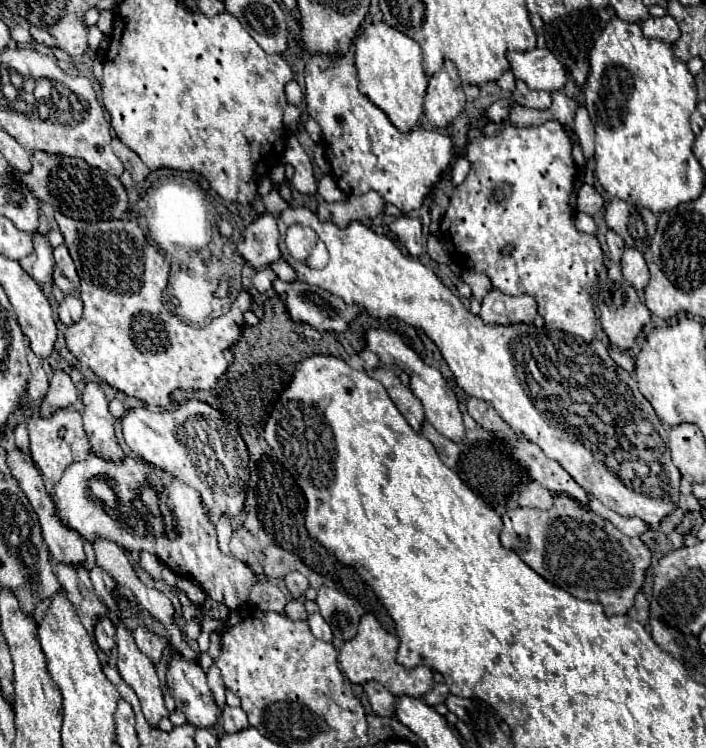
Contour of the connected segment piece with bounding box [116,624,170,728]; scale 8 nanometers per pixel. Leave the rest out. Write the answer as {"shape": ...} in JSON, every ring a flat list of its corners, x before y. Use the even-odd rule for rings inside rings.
{"shape":[[122,624,116,628,116,642,118,642,118,672,140,698,146,722,156,728,158,722,166,718,170,712,164,706,162,688,154,664,136,648,132,634]]}

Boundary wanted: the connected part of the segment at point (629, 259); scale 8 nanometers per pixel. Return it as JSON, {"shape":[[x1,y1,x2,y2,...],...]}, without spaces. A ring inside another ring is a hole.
{"shape":[[634,248,624,250,624,254,622,254,622,274,636,290,642,290,648,284,650,272,648,272,648,266,644,262,642,252,638,252]]}

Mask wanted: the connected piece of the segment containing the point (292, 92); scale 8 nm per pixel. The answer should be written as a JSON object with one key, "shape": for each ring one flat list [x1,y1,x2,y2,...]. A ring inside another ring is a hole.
{"shape":[[290,80,290,82,286,84,286,98,288,98,290,104,296,104,296,106,302,104,304,94,302,94,302,90,300,90,300,86,298,86,296,80]]}

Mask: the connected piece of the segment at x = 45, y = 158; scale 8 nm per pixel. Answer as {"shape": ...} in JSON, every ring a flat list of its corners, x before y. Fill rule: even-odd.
{"shape":[[34,152,30,160,32,170,28,174,14,174,20,182,24,182,24,186,28,186,36,194,36,198,52,206,54,210,78,220,114,220,122,218,122,214,128,210,126,190,116,176,110,176,98,168,88,166,84,160,70,156]]}

